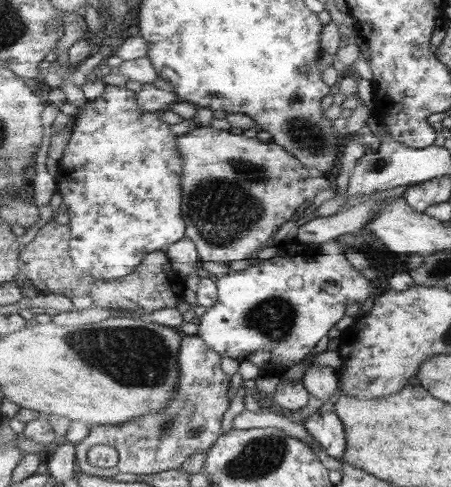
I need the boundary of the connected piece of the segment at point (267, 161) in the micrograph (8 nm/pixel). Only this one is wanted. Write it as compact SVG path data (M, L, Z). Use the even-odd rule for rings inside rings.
M214 127L196 129L178 136L179 149L184 159L182 186L183 212L188 224L186 238L196 244L201 263L206 261L228 265L231 261L250 260L256 257L295 213L312 208L314 199L333 183L324 175L311 177L309 169L289 150L275 142L263 142L243 134L231 133Z

